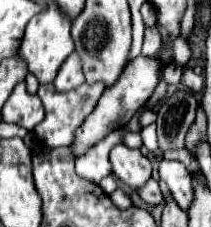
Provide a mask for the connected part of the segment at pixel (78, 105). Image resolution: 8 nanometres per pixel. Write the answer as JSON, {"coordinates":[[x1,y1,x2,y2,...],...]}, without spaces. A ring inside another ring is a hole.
{"coordinates":[[47,83,47,85,39,85,39,91,37,95,41,97,43,101,43,107,45,107,45,119,33,129,37,141,49,149,55,149,55,147,61,147,61,145,71,145,73,139,75,139,75,129,85,121,85,117,95,109,101,93,103,93,105,87,101,87,101,83,95,83,95,85,89,85,89,83,83,83,81,87,75,87,73,91,67,91,67,93,61,93,53,87,53,83]]}

